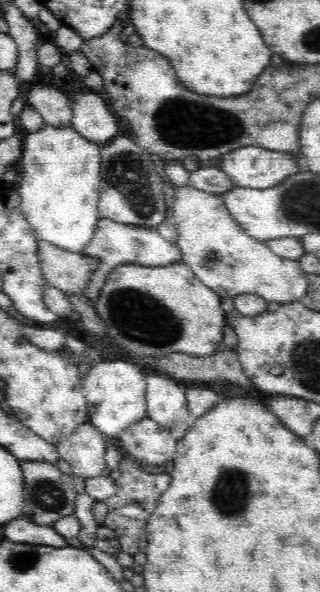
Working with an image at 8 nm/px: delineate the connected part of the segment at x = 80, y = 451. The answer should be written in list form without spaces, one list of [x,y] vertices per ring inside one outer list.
[[[90,422],[81,424],[55,445],[59,458],[70,464],[76,476],[87,479],[102,474],[106,466],[106,435]]]

